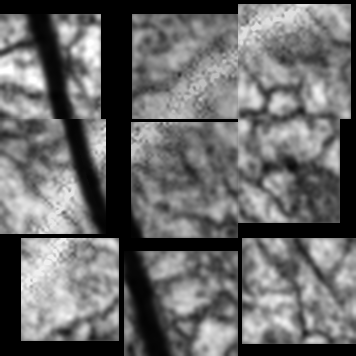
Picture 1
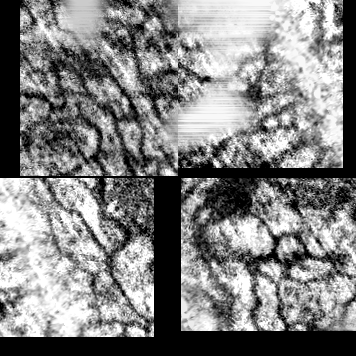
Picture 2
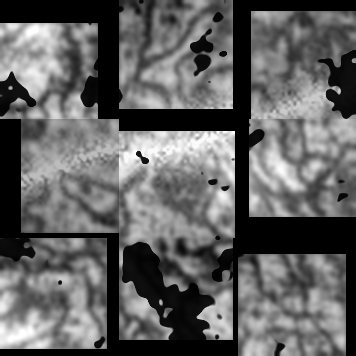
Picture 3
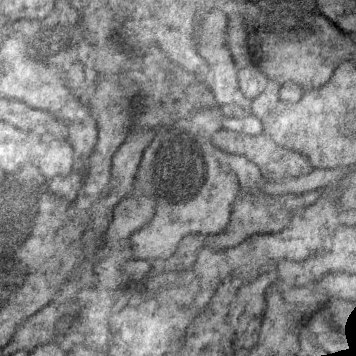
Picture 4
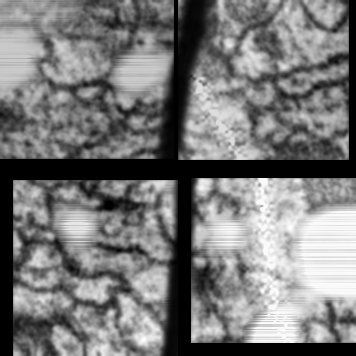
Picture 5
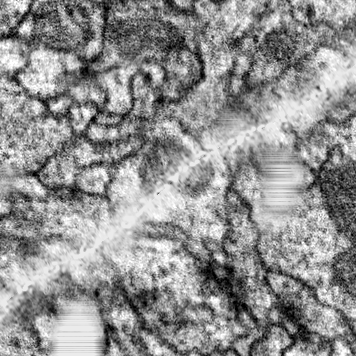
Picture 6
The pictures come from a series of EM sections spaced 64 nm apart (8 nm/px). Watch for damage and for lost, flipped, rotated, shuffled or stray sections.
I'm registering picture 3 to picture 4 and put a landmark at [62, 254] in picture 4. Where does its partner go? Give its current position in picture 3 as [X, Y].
[291, 267]

